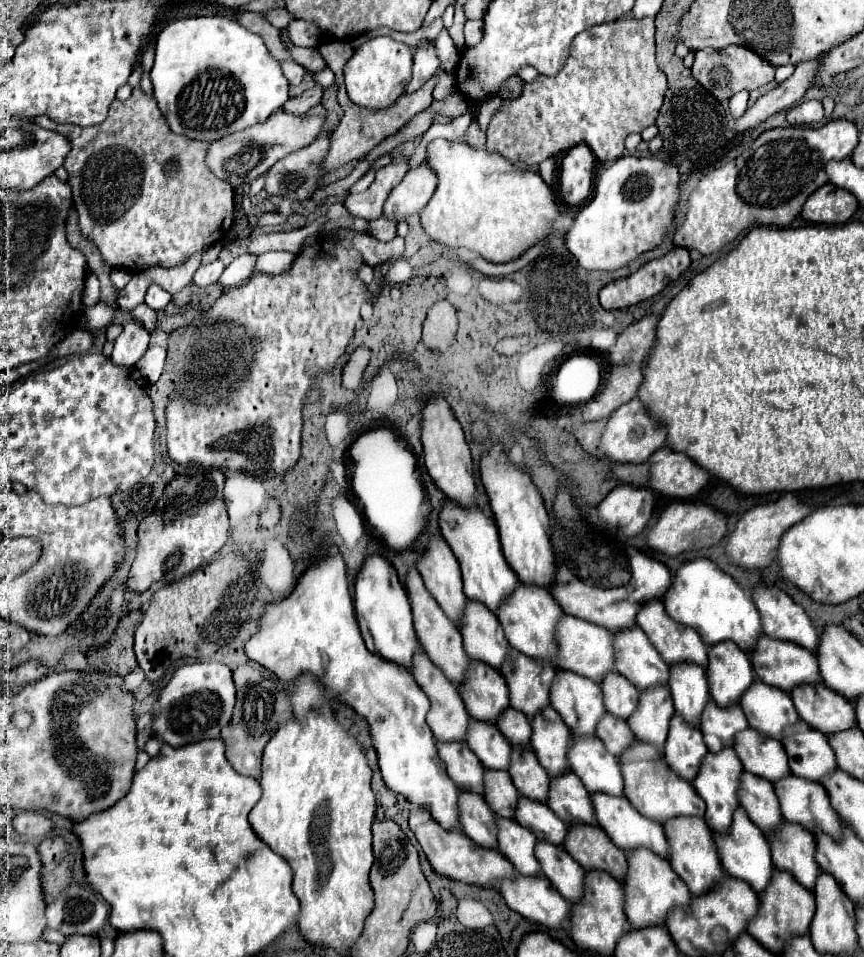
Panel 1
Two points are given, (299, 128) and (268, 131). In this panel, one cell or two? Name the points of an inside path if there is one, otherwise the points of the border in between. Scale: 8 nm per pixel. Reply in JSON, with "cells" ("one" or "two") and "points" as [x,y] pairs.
{"cells":"one","points":[[284,128]]}

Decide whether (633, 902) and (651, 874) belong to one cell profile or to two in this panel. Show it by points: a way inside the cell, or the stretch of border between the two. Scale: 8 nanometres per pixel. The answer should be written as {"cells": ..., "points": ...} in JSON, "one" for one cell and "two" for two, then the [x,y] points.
{"cells":"one","points":[[632,885]]}

